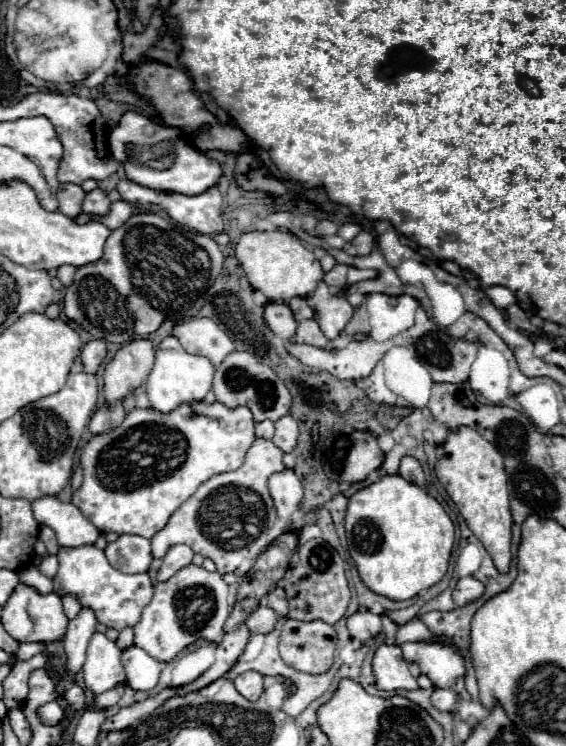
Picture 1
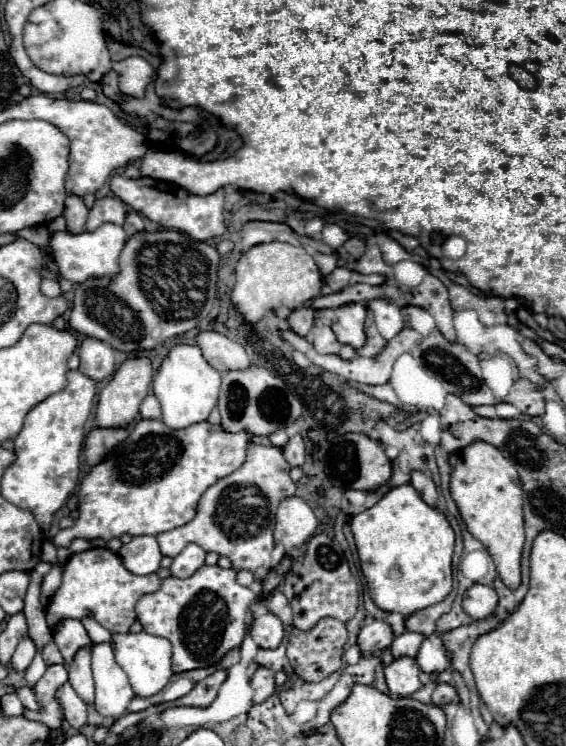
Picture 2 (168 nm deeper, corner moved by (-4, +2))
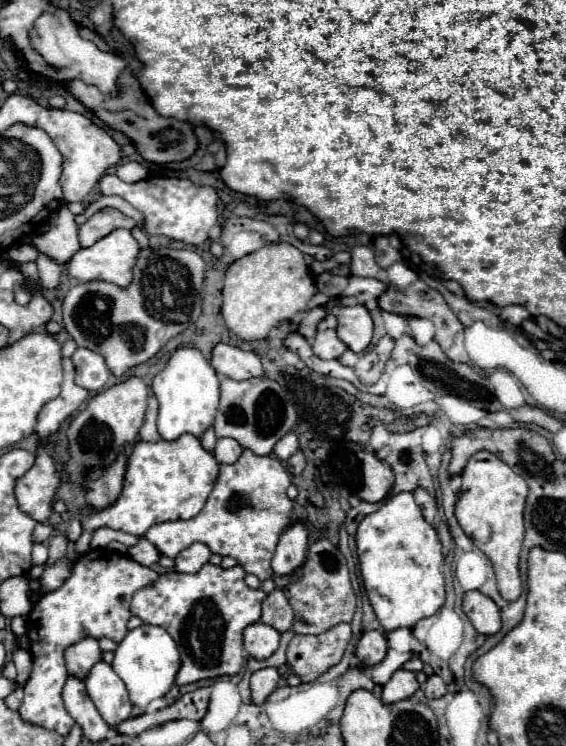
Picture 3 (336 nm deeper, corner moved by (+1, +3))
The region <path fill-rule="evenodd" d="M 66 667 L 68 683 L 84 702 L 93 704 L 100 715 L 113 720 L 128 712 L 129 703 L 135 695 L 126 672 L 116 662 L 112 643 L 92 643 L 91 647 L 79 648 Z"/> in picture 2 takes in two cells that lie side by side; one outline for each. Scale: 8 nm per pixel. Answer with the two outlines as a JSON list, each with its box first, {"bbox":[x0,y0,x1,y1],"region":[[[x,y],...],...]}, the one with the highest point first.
[{"bbox":[91,643,135,720],"region":[[[92,643],[91,670],[95,683],[92,704],[97,712],[110,720],[127,713],[135,695],[126,672],[116,662],[112,643]]]},{"bbox":[66,647,95,703],"region":[[[91,647],[79,648],[72,662],[66,665],[68,683],[72,685],[78,696],[87,703],[94,703],[95,683],[91,670]]]}]

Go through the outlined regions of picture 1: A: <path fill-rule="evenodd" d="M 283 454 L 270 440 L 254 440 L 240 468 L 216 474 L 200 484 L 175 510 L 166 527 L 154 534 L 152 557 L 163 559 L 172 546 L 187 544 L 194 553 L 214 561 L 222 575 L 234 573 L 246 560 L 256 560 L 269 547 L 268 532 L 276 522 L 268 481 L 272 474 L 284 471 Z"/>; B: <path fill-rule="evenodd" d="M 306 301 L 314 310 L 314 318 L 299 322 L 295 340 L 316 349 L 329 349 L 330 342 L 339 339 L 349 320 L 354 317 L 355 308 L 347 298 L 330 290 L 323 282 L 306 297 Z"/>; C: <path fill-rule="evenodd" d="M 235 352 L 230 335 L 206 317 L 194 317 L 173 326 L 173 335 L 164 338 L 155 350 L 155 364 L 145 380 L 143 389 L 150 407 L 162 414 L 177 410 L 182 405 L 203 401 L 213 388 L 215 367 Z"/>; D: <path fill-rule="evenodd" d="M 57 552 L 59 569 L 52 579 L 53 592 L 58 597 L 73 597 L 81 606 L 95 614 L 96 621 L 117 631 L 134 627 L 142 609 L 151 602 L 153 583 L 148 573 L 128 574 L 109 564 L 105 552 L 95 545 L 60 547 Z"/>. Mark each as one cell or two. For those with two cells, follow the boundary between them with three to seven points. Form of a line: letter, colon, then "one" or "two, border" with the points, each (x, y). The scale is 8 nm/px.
A: one
B: two, border (313, 318), (321, 330), (330, 341)
C: two, border (174, 334), (187, 351), (205, 356), (215, 366)
D: one

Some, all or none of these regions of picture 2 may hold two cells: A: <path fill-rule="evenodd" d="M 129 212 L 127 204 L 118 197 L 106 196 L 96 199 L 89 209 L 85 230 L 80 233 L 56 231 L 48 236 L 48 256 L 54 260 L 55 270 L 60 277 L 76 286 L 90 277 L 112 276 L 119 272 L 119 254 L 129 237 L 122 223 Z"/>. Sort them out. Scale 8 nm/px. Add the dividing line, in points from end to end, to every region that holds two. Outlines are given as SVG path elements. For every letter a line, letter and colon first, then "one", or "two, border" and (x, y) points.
A: two, border (120, 225), (107, 222), (101, 223), (93, 230), (85, 230)

